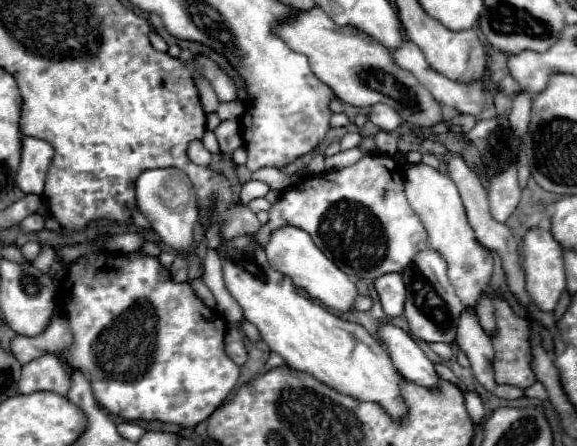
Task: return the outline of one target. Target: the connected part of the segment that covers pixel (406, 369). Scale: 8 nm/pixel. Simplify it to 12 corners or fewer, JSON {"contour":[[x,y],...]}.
{"contour":[[389,321],[379,337],[399,373],[425,387],[439,375],[413,337]]}

